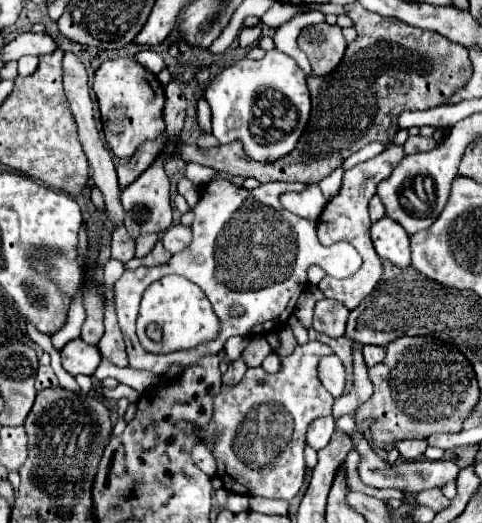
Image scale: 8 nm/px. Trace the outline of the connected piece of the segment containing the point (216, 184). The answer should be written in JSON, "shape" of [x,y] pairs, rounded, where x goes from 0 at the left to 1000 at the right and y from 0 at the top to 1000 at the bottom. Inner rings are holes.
{"shape":[[[440,342],[436,350],[415,358],[415,384],[402,396],[402,457],[398,465],[357,488],[357,495],[340,507],[324,511],[286,511],[278,518],[261,514],[253,530],[237,545],[237,587],[245,602],[245,621],[253,629],[261,652],[261,675],[274,706],[307,709],[315,717],[344,717],[353,698],[373,698],[378,706],[394,702],[398,694],[448,679],[473,644],[502,641],[548,641],[560,633],[577,633],[598,618],[598,606],[610,598],[614,576],[631,549],[639,545],[635,514],[643,507],[664,507],[685,530],[718,533],[751,511],[751,491],[726,465],[697,465],[685,472],[664,468],[656,453],[656,426],[635,423],[610,407],[598,407],[581,396],[577,373],[589,365],[631,365],[635,350],[548,350],[535,361],[506,361],[473,342]],[[498,407],[498,411],[490,411]],[[340,526],[378,526],[390,537],[407,541],[423,553],[436,576],[452,576],[452,606],[461,610],[461,641],[407,671],[361,671],[353,679],[315,679],[307,675],[286,644],[282,644],[282,602],[295,560],[307,545]],[[498,583],[506,602],[481,606],[477,591]]]}

